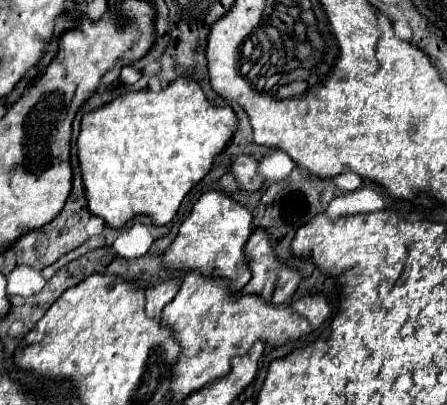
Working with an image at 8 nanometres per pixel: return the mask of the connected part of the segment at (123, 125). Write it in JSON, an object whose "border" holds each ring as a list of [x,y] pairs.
{"border":[[[178,77],[160,93],[150,89],[128,91],[110,103],[84,113],[78,135],[78,165],[82,171],[88,209],[110,227],[124,227],[134,215],[150,215],[154,225],[166,225],[176,215],[186,193],[208,173],[214,157],[236,131],[236,115],[230,107],[212,105],[200,85],[190,77]]]}

